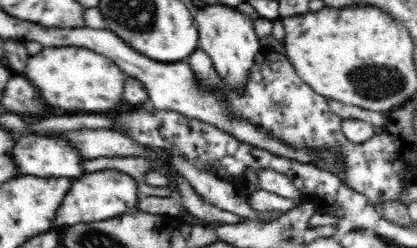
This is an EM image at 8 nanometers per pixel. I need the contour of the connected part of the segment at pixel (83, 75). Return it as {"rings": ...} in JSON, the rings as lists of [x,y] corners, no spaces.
{"rings":[[[44,46],[27,60],[23,75],[39,90],[49,106],[60,107],[68,113],[110,114],[124,101],[126,75],[121,68],[108,57],[84,47]]]}

